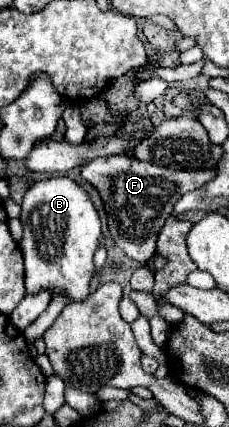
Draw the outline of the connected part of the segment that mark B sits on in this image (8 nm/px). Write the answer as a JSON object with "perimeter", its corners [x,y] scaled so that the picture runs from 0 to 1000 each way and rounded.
{"perimeter":[[[231,415],[197,424],[162,424],[100,461],[92,480],[92,518],[100,518],[100,564],[92,588],[109,602],[109,672],[127,686],[214,681],[223,691],[275,686],[301,705],[371,705],[397,691],[397,653],[415,644],[406,597],[441,569],[441,518],[380,452],[293,415]]]}

